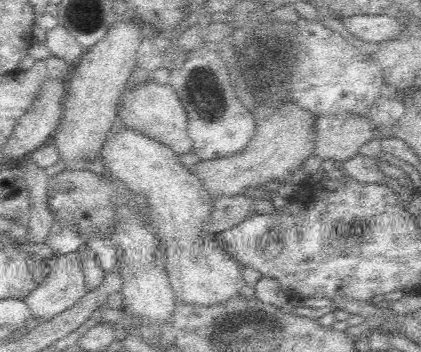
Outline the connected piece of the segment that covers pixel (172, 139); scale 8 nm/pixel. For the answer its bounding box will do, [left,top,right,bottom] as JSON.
[117,82,193,155]

